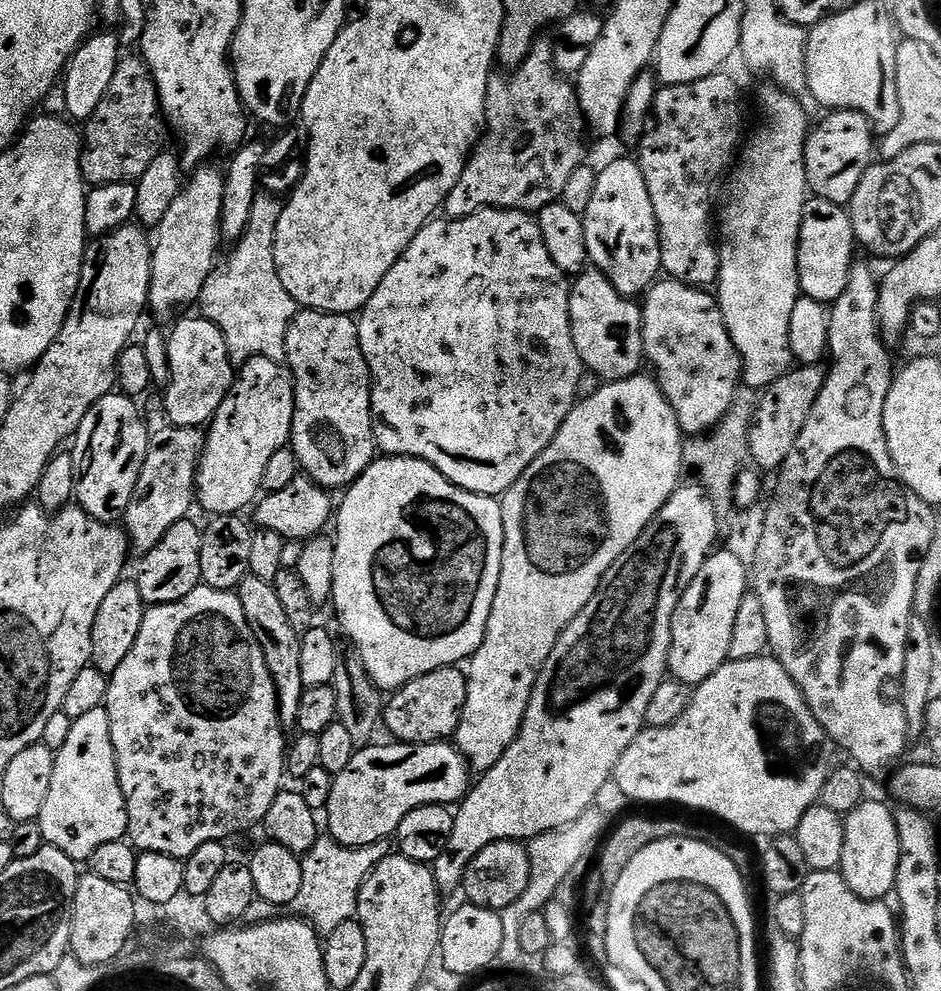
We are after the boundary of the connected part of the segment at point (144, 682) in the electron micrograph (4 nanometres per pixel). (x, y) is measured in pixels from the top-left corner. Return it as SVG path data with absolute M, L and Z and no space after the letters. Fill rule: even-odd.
M201 583L199 588L190 591L190 594L180 601L169 604L153 604L147 609L142 618L142 630L138 630L138 638L126 654L122 666L110 674L108 681L108 695L103 707L108 711L110 718L110 738L114 742L116 755L116 769L118 782L122 786L122 794L128 811L128 835L133 848L140 852L166 854L176 860L187 860L198 846L206 846L206 842L215 840L224 842L227 836L236 836L247 828L263 825L270 806L274 806L274 798L285 787L286 769L284 767L284 753L286 751L286 736L280 725L280 700L276 697L276 680L272 677L272 668L268 665L268 656L260 645L261 637L246 618L235 591L227 592L211 588Z

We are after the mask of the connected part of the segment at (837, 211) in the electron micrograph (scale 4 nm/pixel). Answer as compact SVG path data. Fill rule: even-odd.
M809 199L802 214L798 242L798 274L801 293L822 302L825 306L835 304L842 290L846 290L848 285L848 279L854 267L852 255L855 252L858 252L858 245L852 229L849 209L843 204L835 204L829 200Z

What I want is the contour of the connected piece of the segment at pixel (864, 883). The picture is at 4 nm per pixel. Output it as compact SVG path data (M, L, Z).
M865 798L853 812L844 816L846 846L842 846L842 862L838 869L846 886L858 894L858 898L884 900L896 890L900 839L896 825L896 813L880 800Z

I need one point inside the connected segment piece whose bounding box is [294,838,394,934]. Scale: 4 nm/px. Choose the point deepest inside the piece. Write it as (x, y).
(333, 875)

